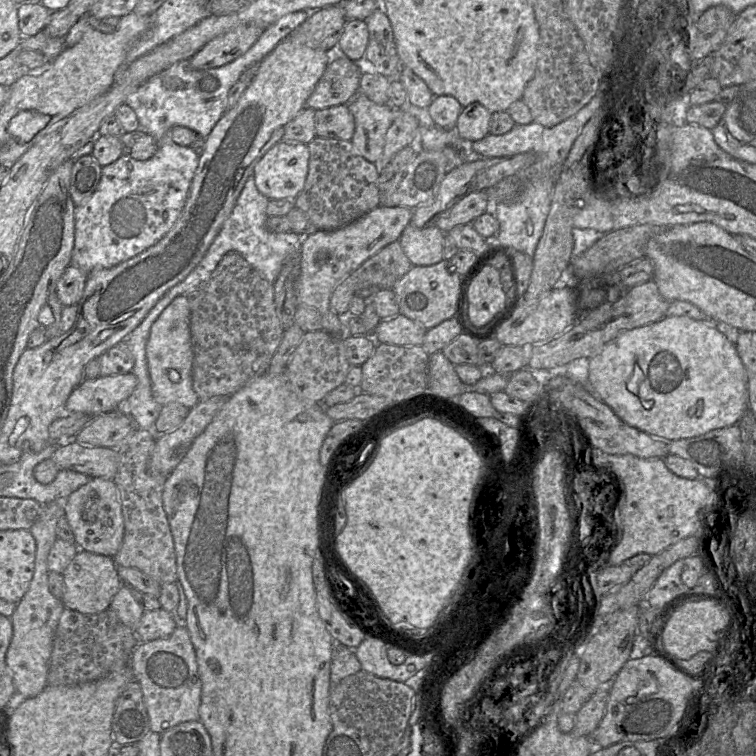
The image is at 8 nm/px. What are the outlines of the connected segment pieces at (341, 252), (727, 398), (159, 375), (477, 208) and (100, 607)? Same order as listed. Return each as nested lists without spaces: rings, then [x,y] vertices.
[[[378,206],[375,209],[369,211],[362,217],[358,218],[357,220],[353,221],[352,223],[343,226],[339,229],[332,230],[332,231],[320,231],[318,230],[317,232],[310,234],[308,236],[303,237],[302,243],[301,243],[301,251],[300,251],[300,273],[298,277],[296,278],[295,281],[295,294],[298,299],[298,306],[299,305],[306,305],[310,307],[316,308],[322,315],[322,325],[323,325],[323,330],[328,332],[329,334],[339,337],[341,339],[345,339],[349,336],[352,335],[346,335],[346,322],[345,322],[345,317],[339,317],[339,315],[334,312],[331,308],[330,300],[333,291],[335,288],[340,284],[345,278],[347,278],[353,271],[358,269],[364,261],[369,259],[370,257],[374,256],[376,253],[378,253],[381,249],[383,249],[385,246],[389,245],[390,243],[393,243],[395,241],[399,241],[404,229],[406,228],[407,225],[411,223],[413,217],[413,209],[410,209],[408,207],[403,207],[403,206],[393,206],[393,207],[385,207],[385,206]]]
[[[687,316],[664,317],[660,321],[628,330],[607,343],[597,355],[589,359],[588,387],[585,388],[589,388],[594,392],[625,423],[657,439],[676,441],[693,438],[715,429],[738,424],[741,417],[748,410],[748,377],[736,349],[736,338],[739,332],[743,331],[721,332]]]
[[[179,295],[168,304],[150,328],[146,356],[153,398],[162,406],[180,403],[192,408],[199,402],[192,382],[193,349],[190,334],[190,306],[186,295]]]
[[[473,192],[453,205],[436,221],[435,225],[446,234],[457,225],[471,224],[473,220],[489,210],[490,202],[486,192]]]
[[[78,549],[75,557],[63,571],[64,591],[62,603],[66,608],[83,614],[95,614],[109,609],[113,597],[123,581],[113,557]]]

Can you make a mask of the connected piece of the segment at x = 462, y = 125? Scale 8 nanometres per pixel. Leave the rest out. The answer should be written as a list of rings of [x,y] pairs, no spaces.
[[[480,103],[464,107],[458,117],[456,133],[464,140],[474,142],[489,134],[492,114]]]

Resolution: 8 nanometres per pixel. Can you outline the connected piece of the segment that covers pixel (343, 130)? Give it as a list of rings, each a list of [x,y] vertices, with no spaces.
[[[340,104],[315,114],[316,136],[351,140],[355,131],[355,120],[347,104]]]

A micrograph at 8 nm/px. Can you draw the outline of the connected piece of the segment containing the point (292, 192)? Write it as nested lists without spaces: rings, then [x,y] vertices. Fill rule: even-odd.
[[[278,142],[254,167],[257,189],[269,200],[296,199],[305,186],[309,157],[307,144]]]

